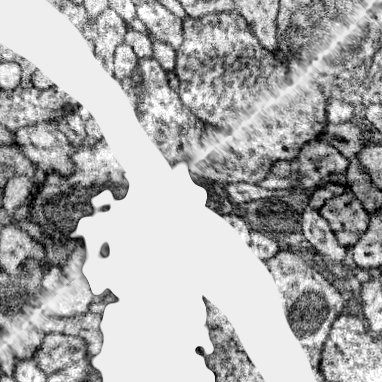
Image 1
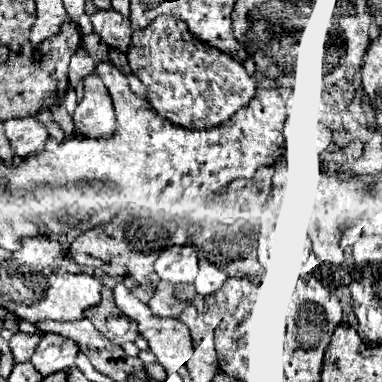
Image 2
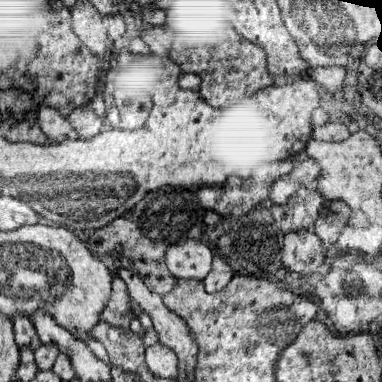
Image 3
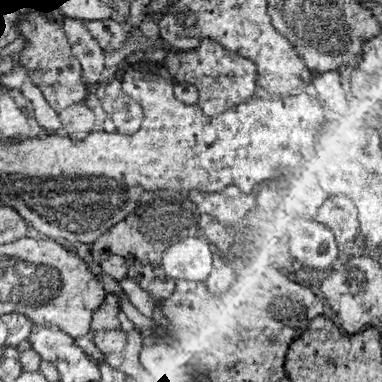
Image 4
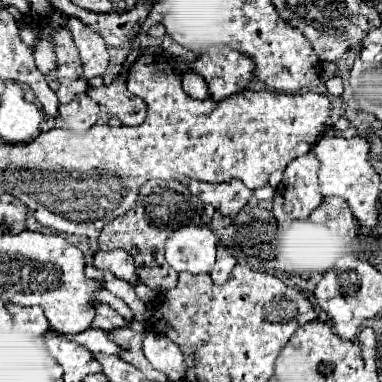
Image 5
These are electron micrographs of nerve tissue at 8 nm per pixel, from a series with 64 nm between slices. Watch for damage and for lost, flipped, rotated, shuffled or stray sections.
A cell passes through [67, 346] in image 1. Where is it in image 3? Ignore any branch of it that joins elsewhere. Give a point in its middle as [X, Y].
[63, 367]

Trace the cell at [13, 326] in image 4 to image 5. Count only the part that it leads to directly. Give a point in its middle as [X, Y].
[28, 322]

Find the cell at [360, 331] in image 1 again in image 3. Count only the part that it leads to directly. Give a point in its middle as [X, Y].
[344, 373]

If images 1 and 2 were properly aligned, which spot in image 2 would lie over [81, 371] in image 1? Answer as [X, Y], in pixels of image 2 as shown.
[76, 374]

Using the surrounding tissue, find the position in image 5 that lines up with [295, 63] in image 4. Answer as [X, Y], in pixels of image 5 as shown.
[300, 56]

